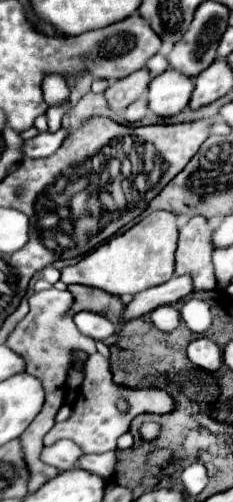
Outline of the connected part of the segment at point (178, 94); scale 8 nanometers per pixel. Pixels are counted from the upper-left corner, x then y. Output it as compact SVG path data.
M168 68L152 78L148 88L148 106L158 116L174 116L188 106L194 90L194 80L186 74Z

